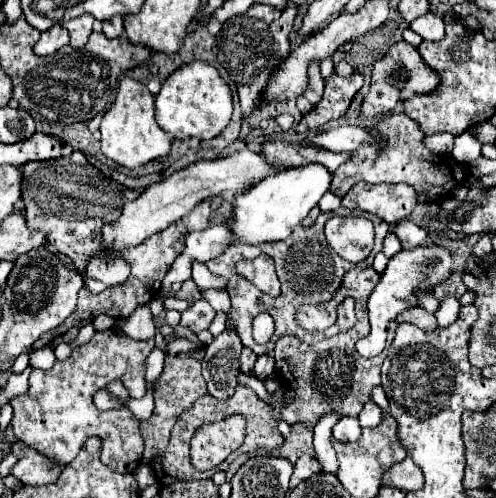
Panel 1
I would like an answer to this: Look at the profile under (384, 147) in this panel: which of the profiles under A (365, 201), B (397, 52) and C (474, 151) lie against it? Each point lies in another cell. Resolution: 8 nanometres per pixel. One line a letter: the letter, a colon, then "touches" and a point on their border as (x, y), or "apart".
A: touches (382, 183)
B: touches (385, 115)
C: touches (457, 161)

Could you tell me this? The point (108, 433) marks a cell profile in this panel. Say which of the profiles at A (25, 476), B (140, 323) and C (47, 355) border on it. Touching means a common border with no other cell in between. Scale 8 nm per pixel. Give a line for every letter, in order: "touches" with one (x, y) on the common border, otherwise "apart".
A: touches (40, 453)
B: touches (132, 337)
C: touches (45, 369)

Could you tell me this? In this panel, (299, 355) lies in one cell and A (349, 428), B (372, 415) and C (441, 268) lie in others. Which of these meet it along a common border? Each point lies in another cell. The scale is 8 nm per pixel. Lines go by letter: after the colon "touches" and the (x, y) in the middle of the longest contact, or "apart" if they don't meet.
A: touches (349, 415)
B: touches (362, 407)
C: touches (369, 325)

